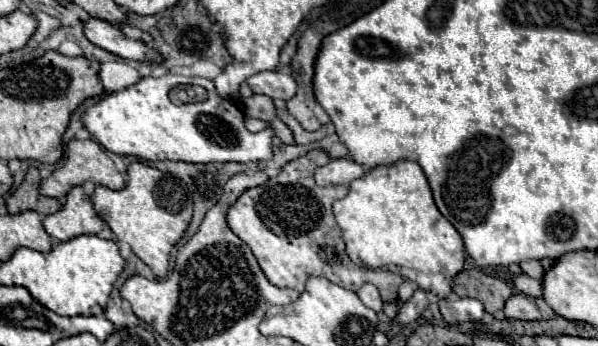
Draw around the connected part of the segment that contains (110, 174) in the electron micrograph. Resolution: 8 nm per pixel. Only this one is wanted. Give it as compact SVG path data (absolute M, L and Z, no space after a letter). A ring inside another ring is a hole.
M71 139L67 143L67 157L63 161L63 165L59 169L53 171L53 175L49 179L43 179L41 181L41 195L45 197L55 197L55 199L61 199L67 195L67 191L75 185L83 185L83 183L95 183L95 185L103 185L103 187L109 187L109 189L121 189L123 187L123 177L121 173L115 169L113 161L109 159L107 151L93 139L87 139L87 141L77 141L77 139Z

